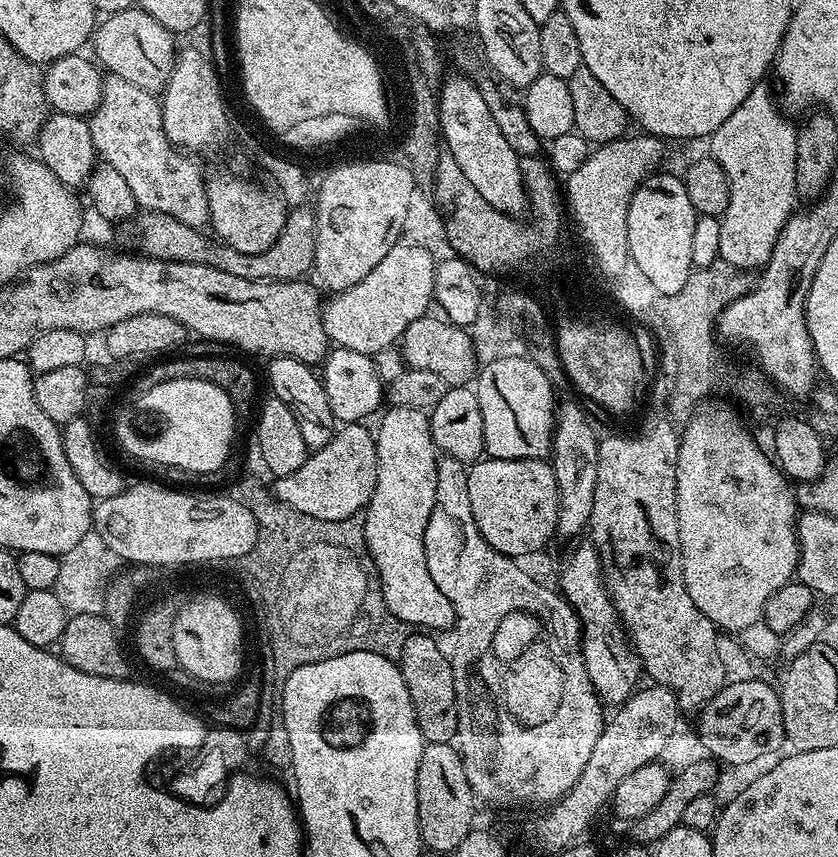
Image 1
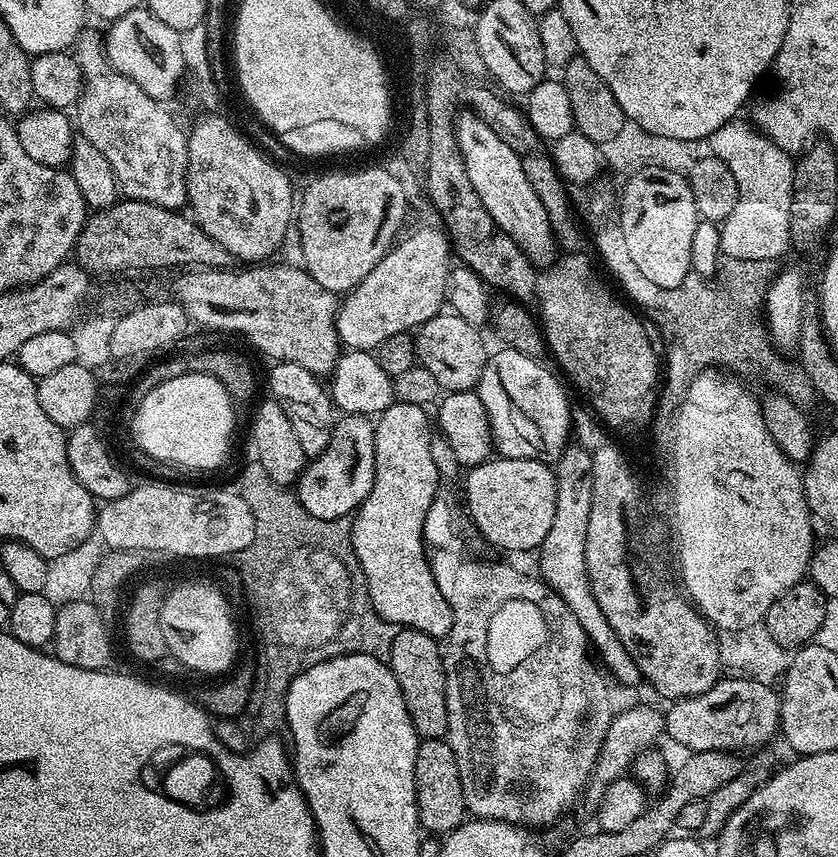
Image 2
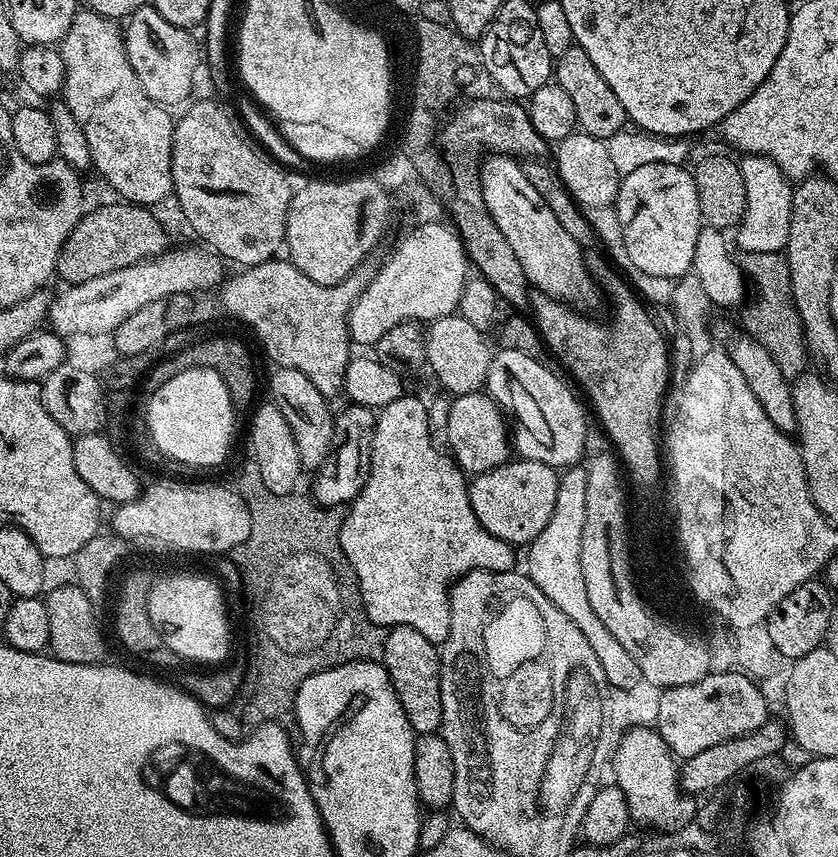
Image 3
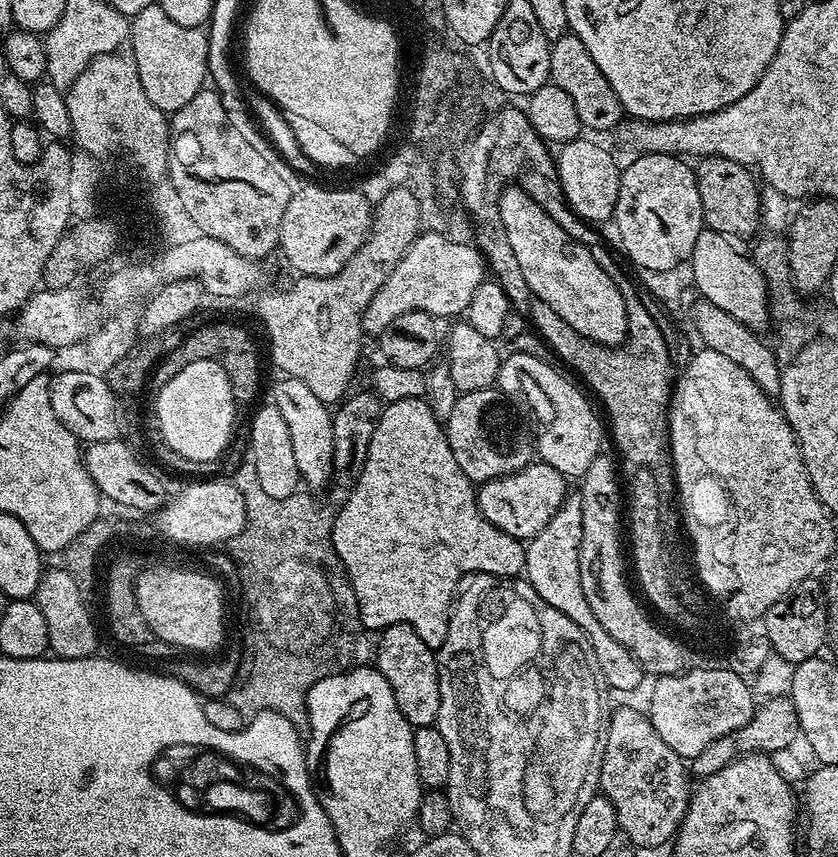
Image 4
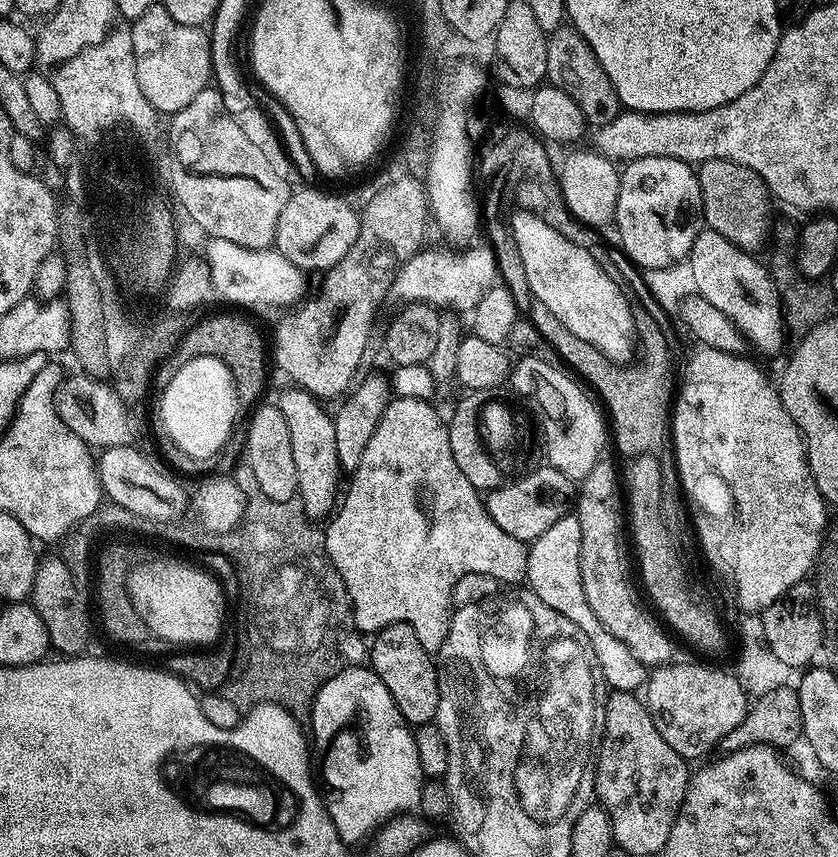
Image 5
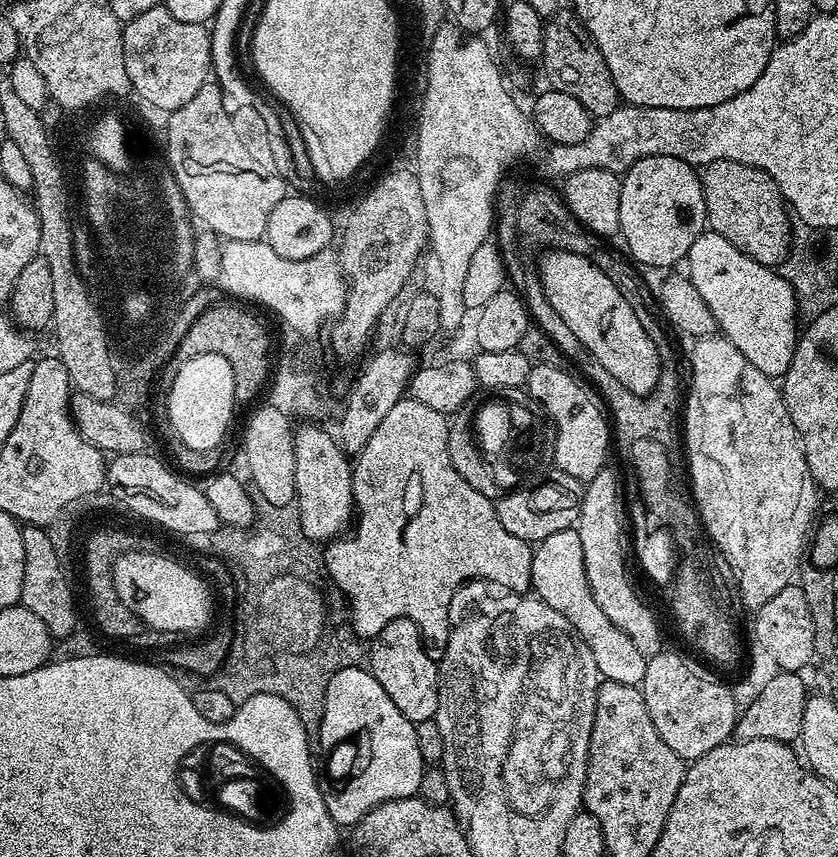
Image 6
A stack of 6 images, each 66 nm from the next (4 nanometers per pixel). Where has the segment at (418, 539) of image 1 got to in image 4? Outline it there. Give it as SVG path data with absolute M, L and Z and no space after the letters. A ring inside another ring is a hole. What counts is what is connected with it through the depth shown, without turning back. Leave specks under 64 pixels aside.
M423 398L394 400L383 405L374 438L368 443L364 466L351 488L348 501L341 506L340 513L335 513L332 522L332 548L352 584L365 629L383 630L392 624L408 624L426 646L438 650L446 642L452 587L467 572L501 578L516 578L524 572L525 545L498 530L480 513L477 489L462 474L454 451L450 450L445 425L434 418Z

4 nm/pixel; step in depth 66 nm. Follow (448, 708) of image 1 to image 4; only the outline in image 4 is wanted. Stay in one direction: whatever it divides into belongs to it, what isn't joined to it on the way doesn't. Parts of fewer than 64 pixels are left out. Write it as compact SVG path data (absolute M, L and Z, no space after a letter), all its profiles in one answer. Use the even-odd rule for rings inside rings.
M392 624L379 633L380 641L376 644L376 671L390 682L390 690L394 690L394 702L398 702L398 710L407 718L413 729L427 728L435 725L440 705L438 690L438 666L436 652L408 624Z

